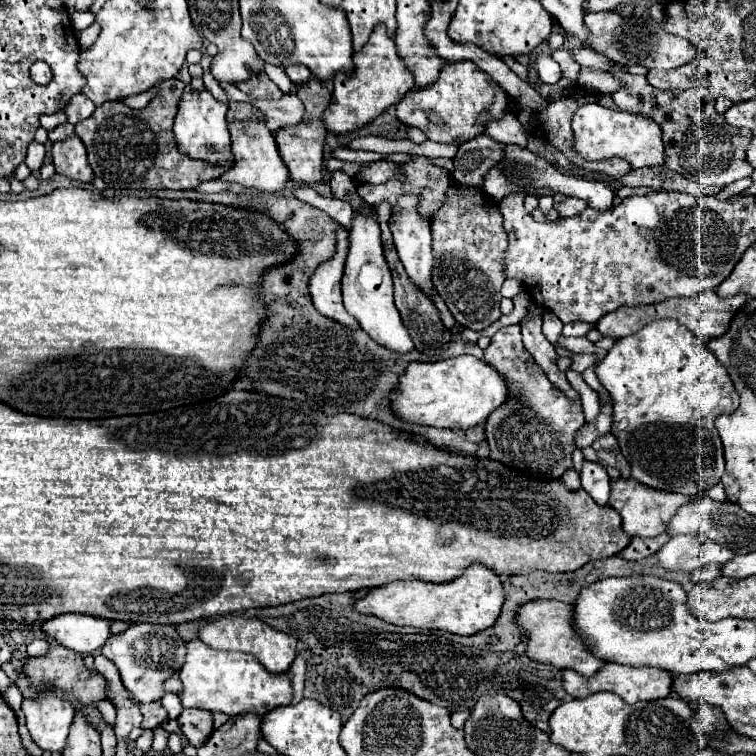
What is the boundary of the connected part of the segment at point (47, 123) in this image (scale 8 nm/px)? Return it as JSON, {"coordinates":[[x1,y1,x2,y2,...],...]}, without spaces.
{"coordinates":[[63,110,57,112,57,114,51,114,51,116,43,114,43,116,41,116,41,126,43,126,47,132,51,132,51,130,55,130,59,124,63,124,65,120,67,120,67,116,65,116]]}

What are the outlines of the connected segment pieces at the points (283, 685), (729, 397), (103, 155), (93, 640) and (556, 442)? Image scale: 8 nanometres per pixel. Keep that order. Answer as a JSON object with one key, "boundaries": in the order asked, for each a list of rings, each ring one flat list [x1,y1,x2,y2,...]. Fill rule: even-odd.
{"boundaries":[[[189,640,187,644,187,656,185,656,185,664,179,670,179,678,183,682,183,690,179,692,179,700,183,704,183,708,201,708,201,710,209,710,209,712,223,712,229,716,237,716,243,712,257,712,257,714,267,714,269,710,289,704,291,702,291,676,289,672,285,674,269,674,261,662,257,662,255,656,245,654,245,652,221,652,221,650,213,650,209,648,205,642,197,640]],[[661,318,643,326,637,334,615,340,607,356,597,362,595,374,601,384,607,388,613,400,613,434,619,440,621,454,631,466,631,478,641,484,651,484,657,490,669,490,679,494,699,494,713,488,723,472,725,458,717,428,713,420,723,412,733,412,739,406,739,394,721,362,711,354,707,344,693,336,687,326,681,326,677,320],[627,418,629,426,619,430,619,420]],[[169,78,159,82,157,88,159,92,143,110,133,110,123,102,105,102,103,106,97,106,89,118,75,124,75,134,87,148,89,164,95,176,101,178,109,188,189,190,197,188,205,180,219,178,229,168,209,166,207,162,193,160,177,150,171,128,185,92,185,84,177,78]],[[61,614,49,618,49,622,43,624,43,630,49,638,59,640,63,646,85,656,101,650,105,640,111,636,111,624,111,620,93,614]],[[519,324,501,328,485,350,485,362,493,364,497,372,511,384,525,390,525,400,515,402,511,396,503,406,499,406,485,424,487,442,491,448,491,460,499,460,505,466,523,466,525,472,541,476,545,480,559,480,571,466,571,454,575,450,575,434,585,424,581,402,571,402,559,392,543,374,543,370,527,370,527,352,521,342]]]}

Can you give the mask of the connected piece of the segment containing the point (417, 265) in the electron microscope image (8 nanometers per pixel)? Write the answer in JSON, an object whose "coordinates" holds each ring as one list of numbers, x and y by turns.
{"coordinates":[[405,194,399,200,399,212,393,218,391,224,391,232,393,232,393,240,395,240,395,248,397,254,411,278,411,282,425,294,425,296,433,296,435,294,435,286,433,286,433,264,435,264,435,256,433,256,433,248,431,248,431,227,430,221,423,220,417,214,417,196,413,194]]}

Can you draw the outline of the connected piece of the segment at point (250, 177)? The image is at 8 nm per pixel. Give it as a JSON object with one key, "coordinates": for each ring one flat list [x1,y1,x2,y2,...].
{"coordinates":[[229,97,229,112,227,112,227,128,231,134,231,150,235,156,235,164,223,174,219,180,223,182,237,182,245,188,253,188,259,192,265,190,283,190,289,182,289,170,285,162,281,160,281,154,277,150,275,138,269,132,269,128,257,120,257,116,251,112,249,104,233,102]]}

